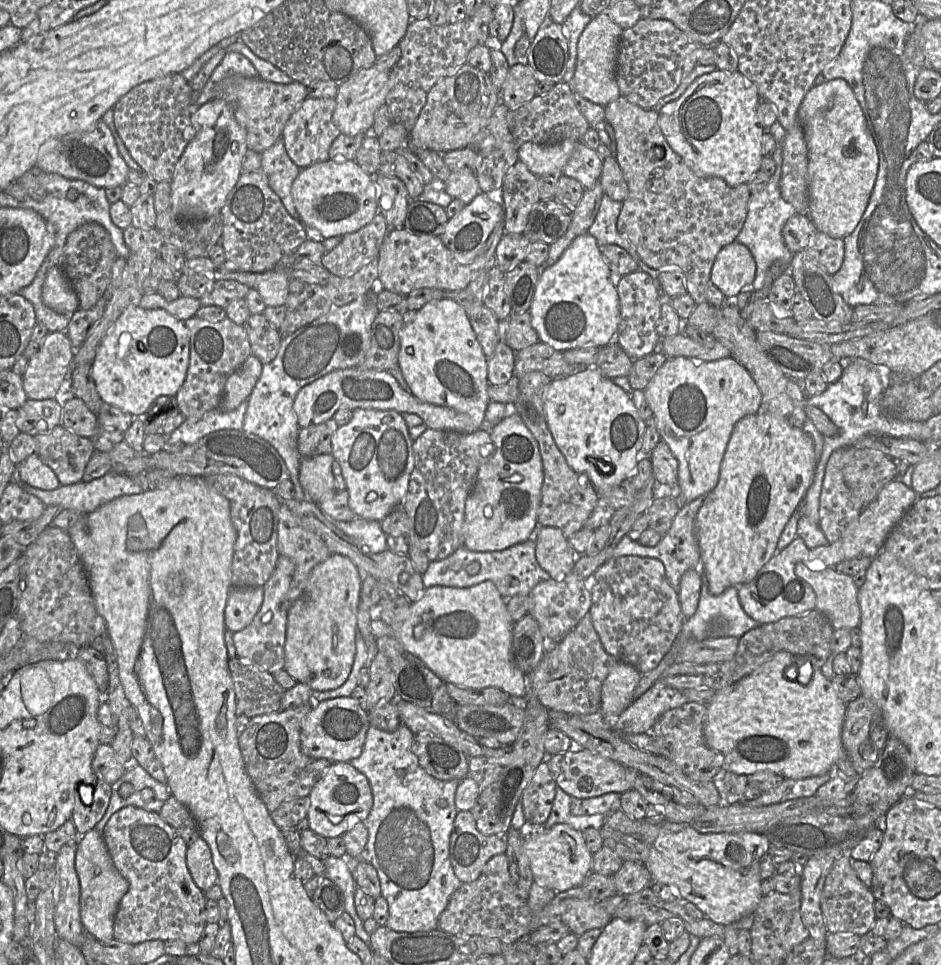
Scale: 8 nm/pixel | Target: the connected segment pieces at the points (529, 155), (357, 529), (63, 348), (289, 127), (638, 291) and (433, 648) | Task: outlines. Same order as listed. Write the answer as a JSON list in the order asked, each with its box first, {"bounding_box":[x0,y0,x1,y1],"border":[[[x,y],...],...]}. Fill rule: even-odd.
[{"bounding_box":[518,139,578,177],"border":[[[571,139],[549,145],[525,142],[518,148],[518,158],[537,177],[560,176],[578,142]]]},{"bounding_box":[333,517,388,553],"border":[[[355,517],[353,520],[333,520],[335,526],[351,538],[355,544],[371,553],[381,553],[388,550],[387,535],[382,530],[380,522]]]},{"bounding_box":[22,332,74,400],"border":[[[49,332],[39,351],[28,359],[22,375],[27,397],[45,400],[67,395],[74,353],[65,332]]]},{"bounding_box":[281,97,341,169],"border":[[[307,97],[285,124],[281,139],[289,158],[300,169],[317,162],[330,160],[329,149],[333,141],[341,134],[333,122],[335,106],[336,101],[334,98]]]},{"bounding_box":[614,270,661,359],"border":[[[637,270],[628,275],[615,277],[615,286],[620,302],[620,323],[614,342],[630,359],[643,358],[656,351],[661,342],[656,331],[656,324],[661,313],[661,303],[654,280],[649,274]]]},{"bounding_box":[371,580,527,701],"border":[[[487,580],[467,588],[444,586],[432,586],[427,588],[419,600],[411,602],[407,617],[402,622],[394,623],[390,626],[378,617],[374,617],[371,621],[371,629],[376,638],[381,636],[392,636],[400,640],[410,653],[420,658],[425,665],[445,683],[452,683],[463,689],[483,689],[494,687],[508,694],[513,700],[518,701],[527,697],[527,675],[520,671],[513,663],[512,632],[514,624],[515,623],[511,619],[507,610],[506,599],[501,596],[495,584],[492,581]]]}]

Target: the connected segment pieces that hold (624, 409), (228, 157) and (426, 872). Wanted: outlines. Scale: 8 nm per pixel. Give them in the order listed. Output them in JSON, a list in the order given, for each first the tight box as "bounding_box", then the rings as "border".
[{"bounding_box":[543,365,645,492],"border":[[[587,365],[588,368],[579,371],[575,374],[564,376],[561,378],[553,378],[553,380],[544,388],[543,392],[543,407],[546,416],[546,423],[551,431],[553,439],[561,451],[567,464],[576,473],[587,476],[596,492],[598,490],[606,490],[620,484],[623,480],[628,478],[635,470],[639,460],[639,450],[641,449],[643,436],[645,432],[645,421],[642,420],[637,412],[631,397],[619,386],[613,383],[609,378],[603,376],[595,365]]]},{"bounding_box":[171,98,248,220],"border":[[[213,98],[200,106],[192,114],[191,121],[195,135],[185,147],[175,166],[171,181],[171,203],[172,209],[178,217],[202,220],[221,211],[228,194],[234,188],[242,173],[242,162],[248,147],[245,130],[236,120],[233,107],[222,99]]]},{"bounding_box":[349,723,460,932],"border":[[[403,723],[393,732],[385,732],[373,726],[368,728],[362,754],[349,764],[369,780],[373,805],[364,821],[368,830],[367,860],[375,868],[381,887],[381,895],[389,907],[386,926],[397,932],[421,932],[437,929],[440,914],[446,908],[451,895],[460,887],[449,859],[450,835],[457,815],[455,793],[457,780],[442,781],[429,775],[420,767],[412,752],[414,734]]]}]

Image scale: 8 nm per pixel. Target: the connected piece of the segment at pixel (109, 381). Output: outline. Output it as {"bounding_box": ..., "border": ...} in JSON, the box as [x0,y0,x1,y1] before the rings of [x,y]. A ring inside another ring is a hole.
{"bounding_box":[92,309,190,417],"border":[[[126,309],[102,340],[92,363],[93,380],[103,402],[133,417],[145,414],[159,397],[176,397],[190,358],[190,332],[184,321],[163,309]]]}

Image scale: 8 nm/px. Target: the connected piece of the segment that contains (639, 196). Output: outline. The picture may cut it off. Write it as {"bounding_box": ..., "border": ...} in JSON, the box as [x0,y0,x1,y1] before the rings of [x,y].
{"bounding_box":[604,96,751,303],"border":[[[620,96],[618,99],[606,105],[604,107],[604,110],[605,121],[613,128],[615,134],[615,158],[622,170],[624,179],[628,186],[628,196],[623,201],[623,206],[617,220],[617,230],[624,238],[626,238],[630,242],[630,244],[635,248],[636,252],[638,253],[642,261],[649,267],[656,270],[680,268],[685,275],[687,292],[691,295],[695,303],[707,303],[706,287],[707,284],[710,282],[711,271],[715,259],[723,247],[736,241],[746,221],[749,210],[749,201],[751,198],[751,192],[748,183],[744,183],[738,186],[730,186],[722,178],[701,177],[695,174],[694,171],[689,167],[689,165],[684,161],[684,159],[680,155],[678,155],[668,144],[659,125],[659,112],[654,110],[654,108],[641,108],[629,102],[623,96]]]}

